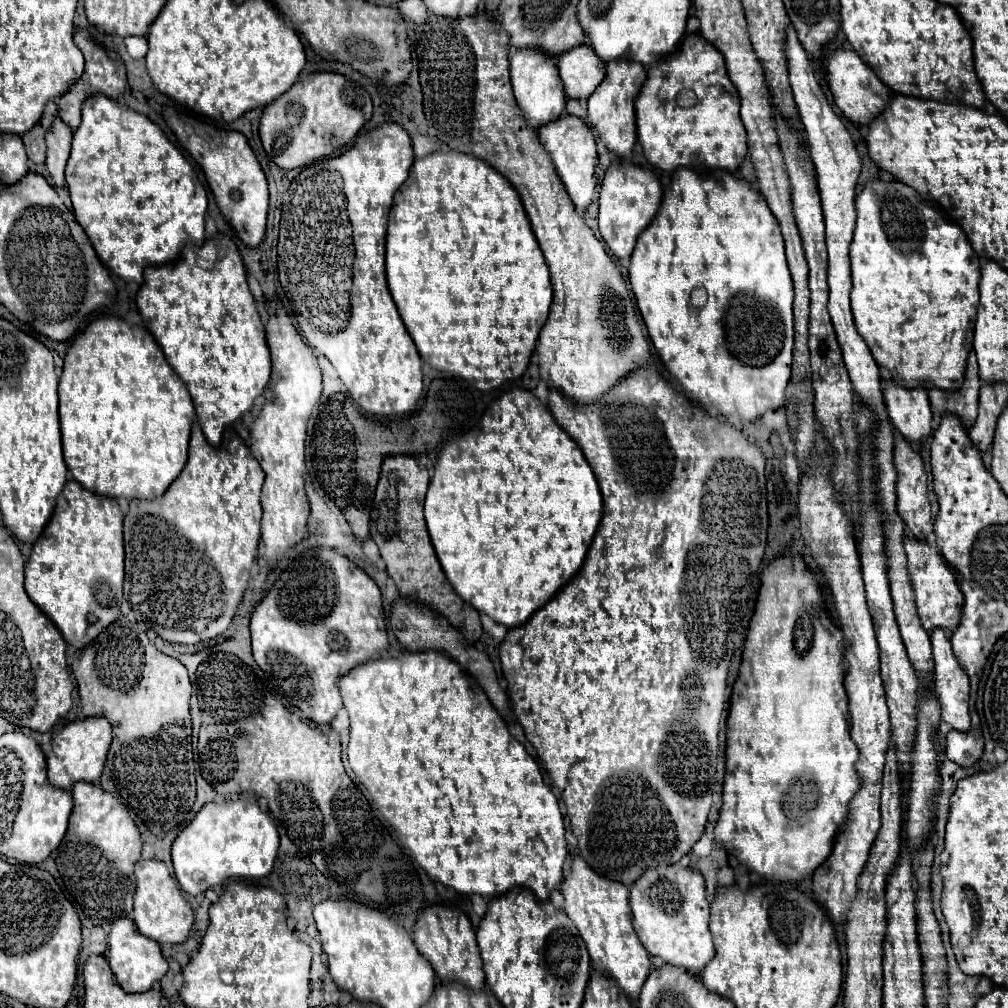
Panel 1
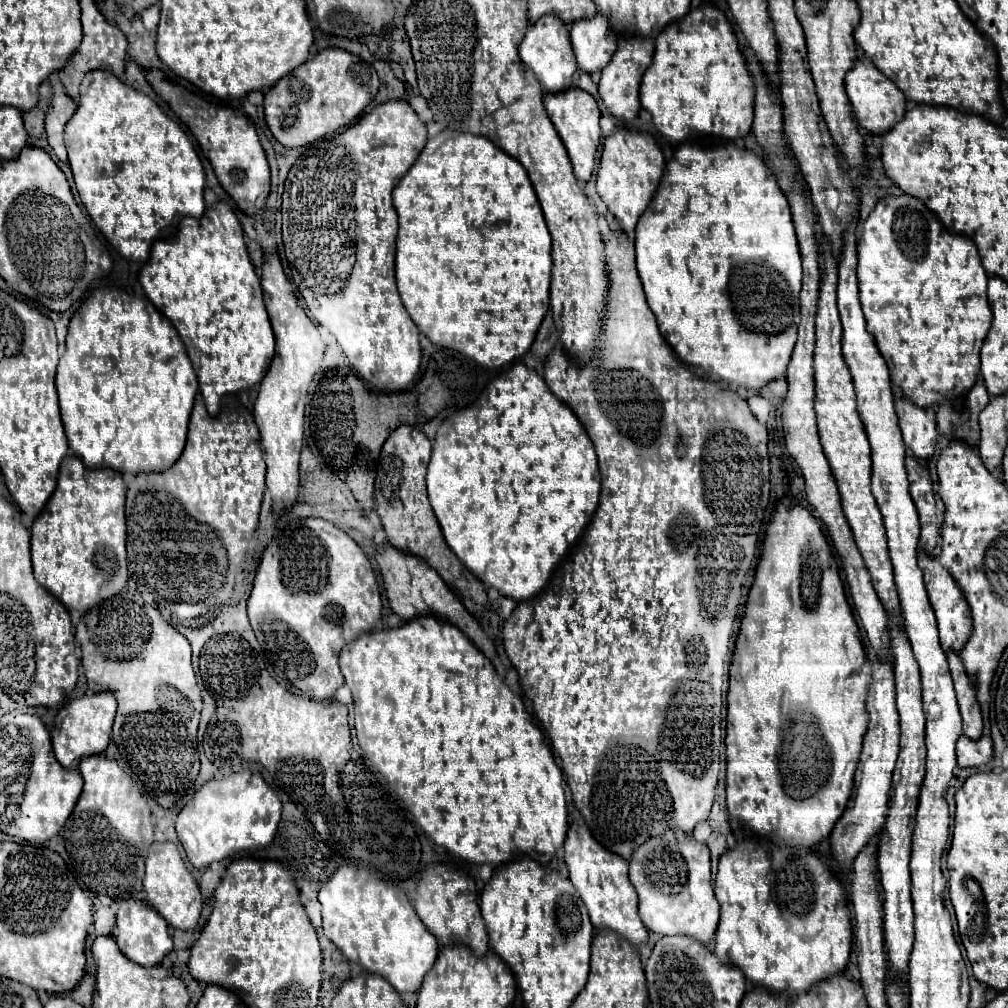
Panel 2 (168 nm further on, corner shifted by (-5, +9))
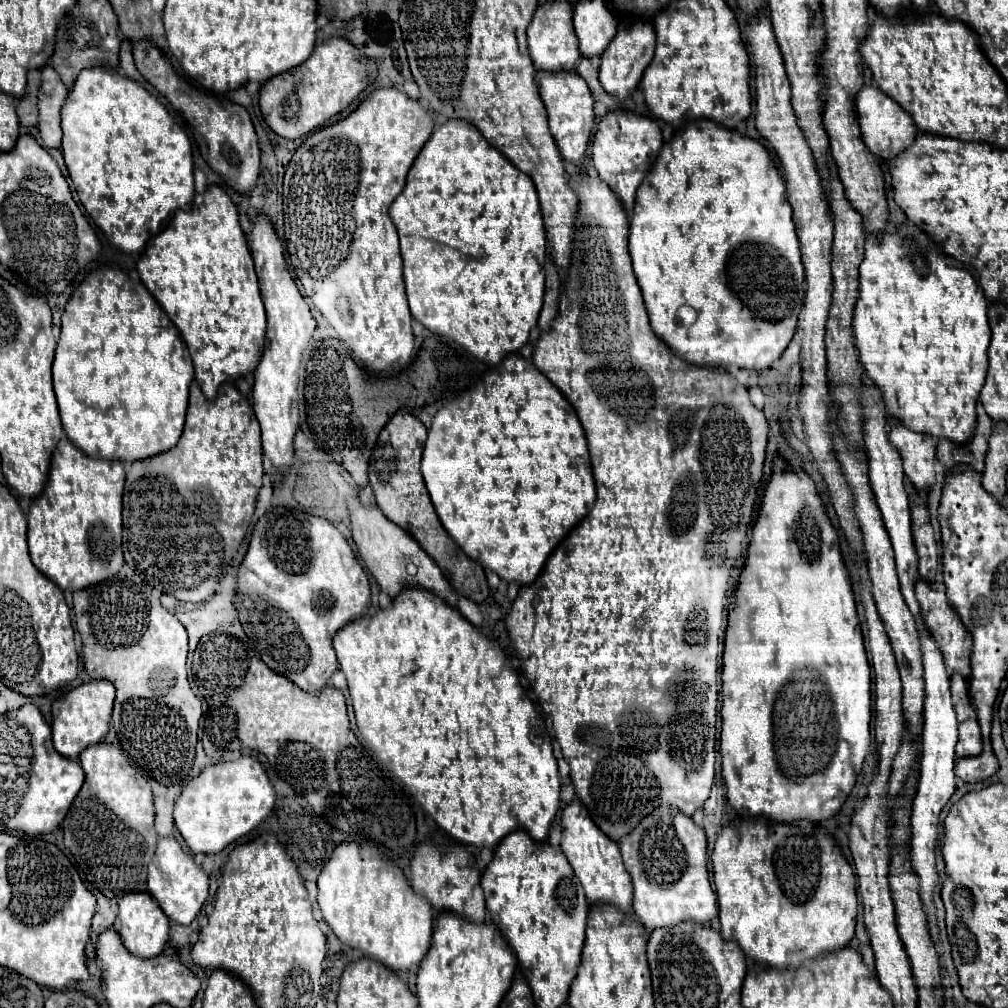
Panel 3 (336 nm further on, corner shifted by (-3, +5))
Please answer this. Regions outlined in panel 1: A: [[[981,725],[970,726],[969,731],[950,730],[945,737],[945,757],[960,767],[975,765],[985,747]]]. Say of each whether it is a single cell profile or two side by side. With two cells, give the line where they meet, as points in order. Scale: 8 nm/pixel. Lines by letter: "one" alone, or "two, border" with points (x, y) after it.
A: one

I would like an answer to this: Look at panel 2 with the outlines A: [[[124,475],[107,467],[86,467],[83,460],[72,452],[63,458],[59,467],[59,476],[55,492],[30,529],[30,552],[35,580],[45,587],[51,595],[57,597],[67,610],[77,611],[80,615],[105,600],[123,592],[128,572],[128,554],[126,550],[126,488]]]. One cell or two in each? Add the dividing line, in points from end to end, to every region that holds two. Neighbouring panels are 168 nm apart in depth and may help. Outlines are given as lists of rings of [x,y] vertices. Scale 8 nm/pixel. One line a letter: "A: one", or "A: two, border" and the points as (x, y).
A: one

